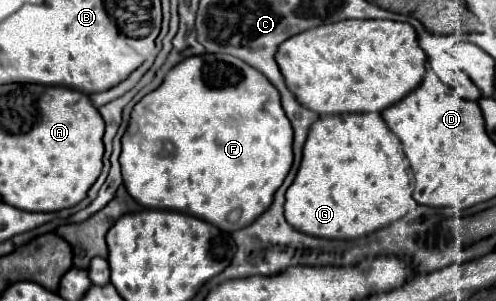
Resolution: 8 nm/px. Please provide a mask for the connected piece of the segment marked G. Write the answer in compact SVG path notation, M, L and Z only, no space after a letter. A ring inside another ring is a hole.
M344 113L320 117L304 143L304 157L294 183L286 191L286 221L306 235L324 239L358 239L404 217L412 203L414 174L400 139L388 131L380 113Z

